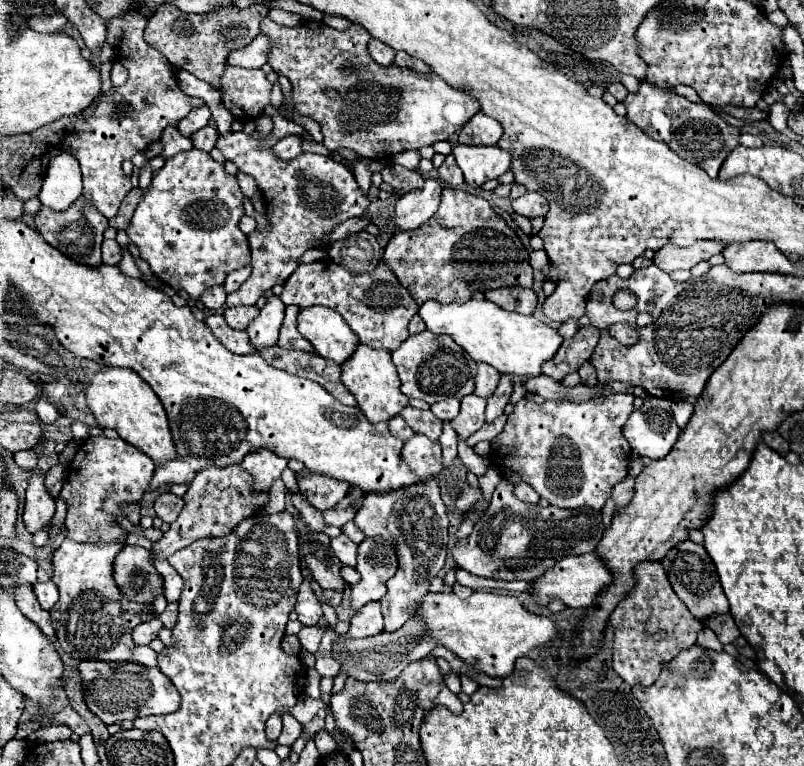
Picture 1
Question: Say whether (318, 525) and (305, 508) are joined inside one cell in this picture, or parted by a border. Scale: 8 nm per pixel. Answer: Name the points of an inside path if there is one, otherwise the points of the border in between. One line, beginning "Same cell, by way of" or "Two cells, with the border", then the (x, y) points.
Same cell, by way of (310, 517)

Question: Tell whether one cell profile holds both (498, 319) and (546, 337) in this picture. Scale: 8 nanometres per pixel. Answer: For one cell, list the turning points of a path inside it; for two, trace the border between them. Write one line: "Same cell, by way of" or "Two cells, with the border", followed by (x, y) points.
Same cell, by way of (522, 338)

